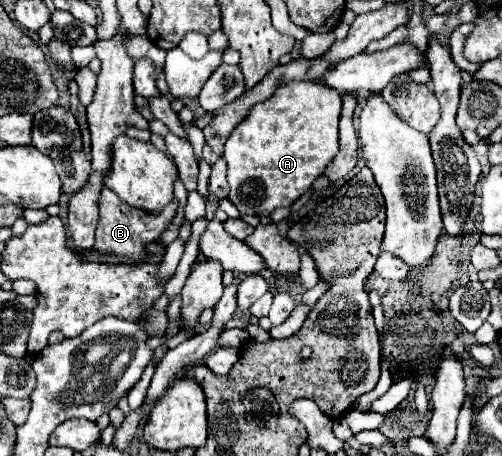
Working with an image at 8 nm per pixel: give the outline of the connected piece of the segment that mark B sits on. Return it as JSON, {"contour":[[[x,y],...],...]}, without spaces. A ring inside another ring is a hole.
{"contour":[[[102,186],[100,200],[98,200],[100,220],[98,220],[94,248],[98,254],[116,254],[122,258],[130,258],[132,262],[142,262],[148,256],[146,246],[156,242],[166,232],[166,228],[172,224],[172,220],[176,216],[176,210],[178,210],[178,198],[172,198],[172,202],[166,208],[152,214],[152,212],[144,212],[140,208],[132,208],[130,204],[120,200],[116,192]]]}

